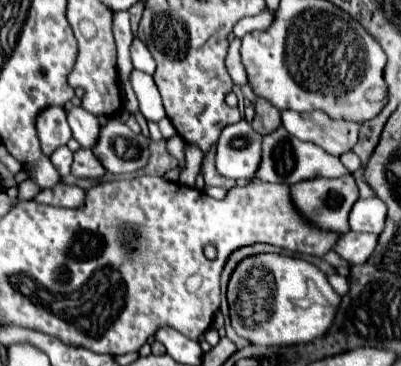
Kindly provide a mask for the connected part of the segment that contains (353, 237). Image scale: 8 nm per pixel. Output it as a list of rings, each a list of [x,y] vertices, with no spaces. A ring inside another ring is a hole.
[[[347,232],[345,236],[339,236],[335,244],[335,252],[341,254],[351,264],[363,264],[369,260],[371,252],[375,250],[375,244],[379,242],[379,236],[371,236],[371,232]]]

